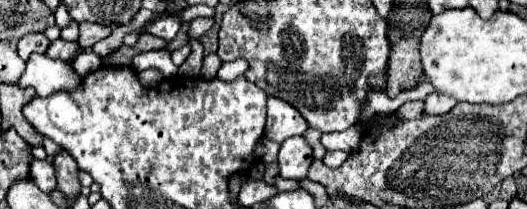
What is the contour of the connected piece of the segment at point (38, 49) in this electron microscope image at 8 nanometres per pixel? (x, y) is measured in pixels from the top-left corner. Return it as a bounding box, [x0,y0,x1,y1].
[17,33,49,61]

